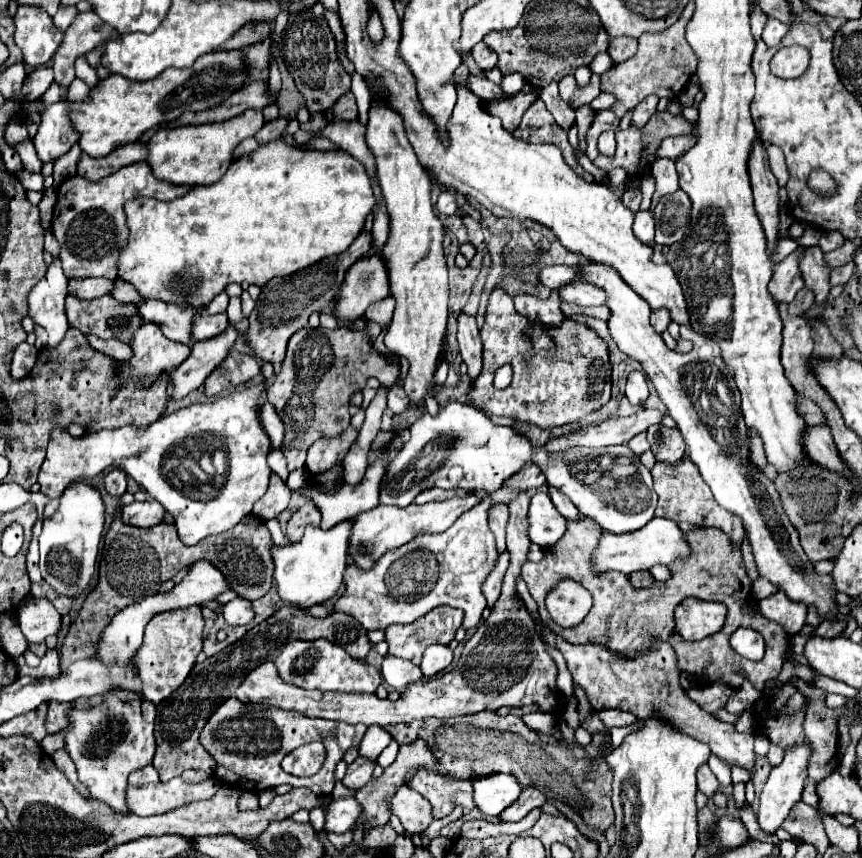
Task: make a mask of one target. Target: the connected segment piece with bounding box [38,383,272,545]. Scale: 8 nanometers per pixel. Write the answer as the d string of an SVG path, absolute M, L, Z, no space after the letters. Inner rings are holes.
M262 383L262 385L254 385L254 387L248 387L246 391L234 391L234 393L228 393L228 395L224 395L224 397L220 397L220 399L216 399L216 401L210 401L210 403L202 403L202 405L190 405L190 407L186 407L186 409L180 409L180 411L176 411L176 413L172 413L172 415L166 415L166 417L162 417L162 419L158 419L158 421L154 421L154 425L148 425L146 429L134 429L132 425L126 425L126 427L122 427L122 429L104 429L104 431L98 431L98 433L92 433L92 435L84 435L84 437L80 437L80 439L70 439L70 437L68 437L68 433L66 433L66 429L54 429L54 431L52 431L52 439L50 439L50 445L48 445L48 453L46 453L46 461L42 463L42 469L40 469L40 473L38 473L38 483L40 483L40 493L44 493L44 495L46 495L48 499L56 499L56 497L60 497L60 495L62 495L62 491L66 489L66 485L70 485L70 481L82 481L82 479L90 479L90 477L96 477L98 473L102 473L102 471L106 471L106 469L110 469L110 467L120 467L120 469L122 469L122 471L126 471L126 473L128 473L130 477L134 477L134 479L136 479L136 481L138 481L138 483L140 483L140 485L142 485L142 487L144 487L144 489L146 489L146 491L148 491L148 493L150 493L150 495L152 495L152 497L154 497L154 499L156 499L156 501L158 501L158 503L160 503L160 505L162 505L162 507L164 507L164 509L166 509L166 511L168 511L170 515L172 515L172 517L174 517L174 523L176 523L176 529L178 529L178 535L180 535L180 541L182 541L184 545L196 545L198 541L202 541L202 539L204 539L204 537L208 537L208 535L218 535L218 533L224 533L224 531L228 531L228 529L232 529L234 525L238 525L238 521L242 521L242 517L246 517L246 515L248 515L248 513L252 511L252 505L254 505L254 503L256 503L256 501L258 501L258 499L260 499L260 497L262 497L262 495L266 493L266 489L268 489L268 479L270 479L270 475L272 475L272 469L268 467L268 461L266 461L266 457L268 457L268 453L272 451L272 445L270 445L270 439L268 439L268 435L266 435L266 431L264 431L264 427L262 427L262 423L260 423L260 417L258 417L258 411L260 411L260 401L258 401L258 399L260 399L260 395L262 395L264 391L266 391L266 385ZM204 433L210 433L210 435L212 435L212 439L220 439L220 443L222 443L222 449L224 449L224 461L226 461L226 471L220 471L220 483L214 483L214 479L212 479L210 475L206 475L206 473L204 473L204 477L202 477L202 471L198 469L198 465L196 465L196 467L192 467L192 463L188 465L188 461L186 461L186 453L192 453L192 455L194 455L194 439L196 439L196 437L202 437Z

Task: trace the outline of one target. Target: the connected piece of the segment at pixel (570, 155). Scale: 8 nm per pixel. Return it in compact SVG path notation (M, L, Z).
M538 99L538 101L534 101L534 105L530 105L530 109L524 113L518 129L512 135L516 139L526 141L526 143L552 143L552 145L558 145L560 151L562 151L564 161L578 175L582 175L586 181L594 181L594 177L588 171L584 171L584 167L578 163L578 157L576 157L574 149L568 143L566 131L558 127L558 123L554 121L552 113L546 109L542 99Z

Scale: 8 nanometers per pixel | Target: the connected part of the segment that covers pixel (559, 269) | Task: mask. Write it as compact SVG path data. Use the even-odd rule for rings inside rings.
M554 265L554 267L542 267L538 271L538 281L548 287L548 289L560 289L562 285L574 281L578 277L574 277L574 267L566 267L566 265Z

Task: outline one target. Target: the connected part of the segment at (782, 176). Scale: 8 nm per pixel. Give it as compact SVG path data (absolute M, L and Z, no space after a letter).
M770 145L768 147L768 157L770 157L770 169L772 169L774 177L778 179L778 185L784 187L790 175L788 175L788 169L786 169L786 161L784 161L782 149L776 147L776 145Z

